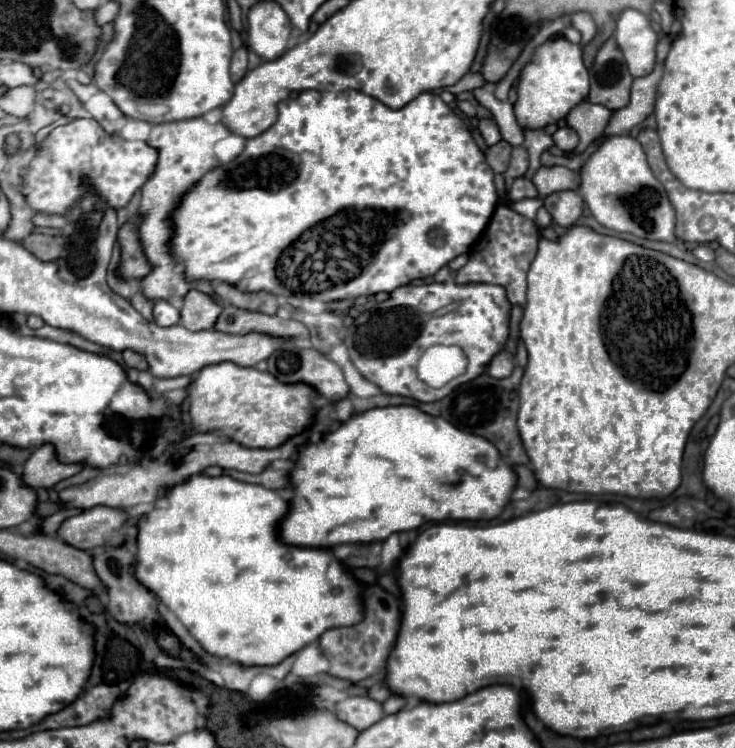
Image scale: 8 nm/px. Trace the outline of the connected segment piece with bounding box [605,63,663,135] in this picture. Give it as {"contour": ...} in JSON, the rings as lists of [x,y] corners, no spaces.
{"contour":[[[657,63],[649,75],[637,77],[633,81],[629,105],[623,107],[621,111],[613,113],[613,119],[611,119],[609,127],[605,129],[605,135],[627,135],[629,129],[643,123],[645,117],[649,117],[653,113],[655,91],[657,91],[661,75],[663,75],[663,65]]]}

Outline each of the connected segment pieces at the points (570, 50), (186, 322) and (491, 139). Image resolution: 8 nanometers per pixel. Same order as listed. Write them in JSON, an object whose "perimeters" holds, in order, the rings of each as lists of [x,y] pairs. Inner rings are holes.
{"perimeters":[[[[561,35],[547,39],[545,43],[535,47],[531,61],[515,79],[515,87],[515,117],[521,129],[543,129],[565,119],[569,111],[589,95],[589,71],[583,63],[581,45],[575,45]]],[[[189,291],[183,299],[181,307],[181,325],[189,331],[213,329],[217,317],[221,315],[221,305],[213,301],[209,295],[199,291]]],[[[481,119],[479,121],[479,133],[481,133],[481,137],[485,139],[485,143],[489,147],[495,145],[495,143],[499,143],[499,139],[501,139],[499,129],[497,129],[497,125],[495,125],[493,119]]]]}

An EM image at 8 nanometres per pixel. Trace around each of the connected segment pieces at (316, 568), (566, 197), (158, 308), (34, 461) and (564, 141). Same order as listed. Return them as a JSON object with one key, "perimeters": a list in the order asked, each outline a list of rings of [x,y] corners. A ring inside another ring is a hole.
{"perimeters":[[[[193,475],[173,487],[165,493],[169,507],[161,509],[155,507],[147,515],[137,519],[137,557],[135,557],[135,579],[155,593],[159,601],[177,615],[177,619],[185,625],[185,629],[191,633],[191,637],[203,647],[205,653],[223,659],[223,661],[235,661],[241,667],[255,667],[255,665],[277,665],[295,651],[303,649],[311,641],[317,641],[327,629],[333,627],[345,627],[357,623],[361,619],[361,603],[357,603],[357,581],[341,567],[341,563],[335,559],[331,549],[303,549],[303,547],[289,547],[279,541],[277,537],[277,523],[285,515],[289,503],[287,499],[273,489],[265,489],[261,485],[243,483],[237,479],[231,479],[227,475],[221,477],[207,477],[207,475]]],[[[575,191],[551,193],[543,201],[543,205],[551,213],[553,221],[557,221],[557,225],[561,225],[565,229],[573,227],[579,221],[579,217],[583,215],[583,199]]],[[[163,299],[161,303],[155,303],[153,315],[155,315],[155,323],[161,327],[171,327],[179,323],[179,311],[169,301],[163,301]]],[[[45,443],[33,451],[33,455],[27,459],[23,469],[23,479],[27,485],[39,489],[39,487],[53,487],[55,483],[79,473],[83,469],[83,463],[61,463],[57,457],[57,451],[51,443]]],[[[561,127],[561,129],[555,131],[553,141],[555,141],[555,145],[557,145],[561,151],[569,153],[569,151],[573,151],[573,149],[577,147],[577,143],[579,143],[579,135],[577,135],[571,127]]]]}

